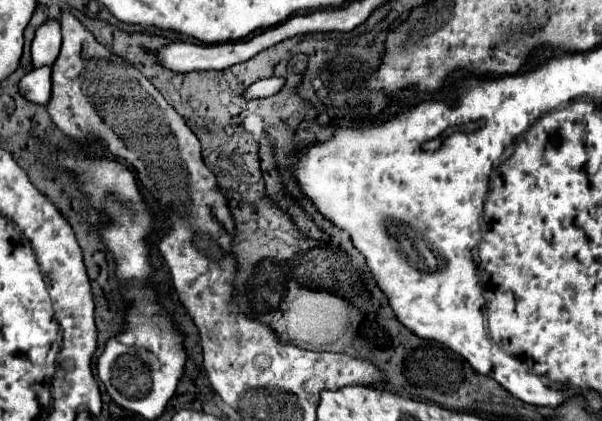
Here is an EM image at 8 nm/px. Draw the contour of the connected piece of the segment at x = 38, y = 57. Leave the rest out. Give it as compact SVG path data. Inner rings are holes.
M47 19L35 31L35 39L31 45L33 67L53 65L61 49L61 25L57 19Z

